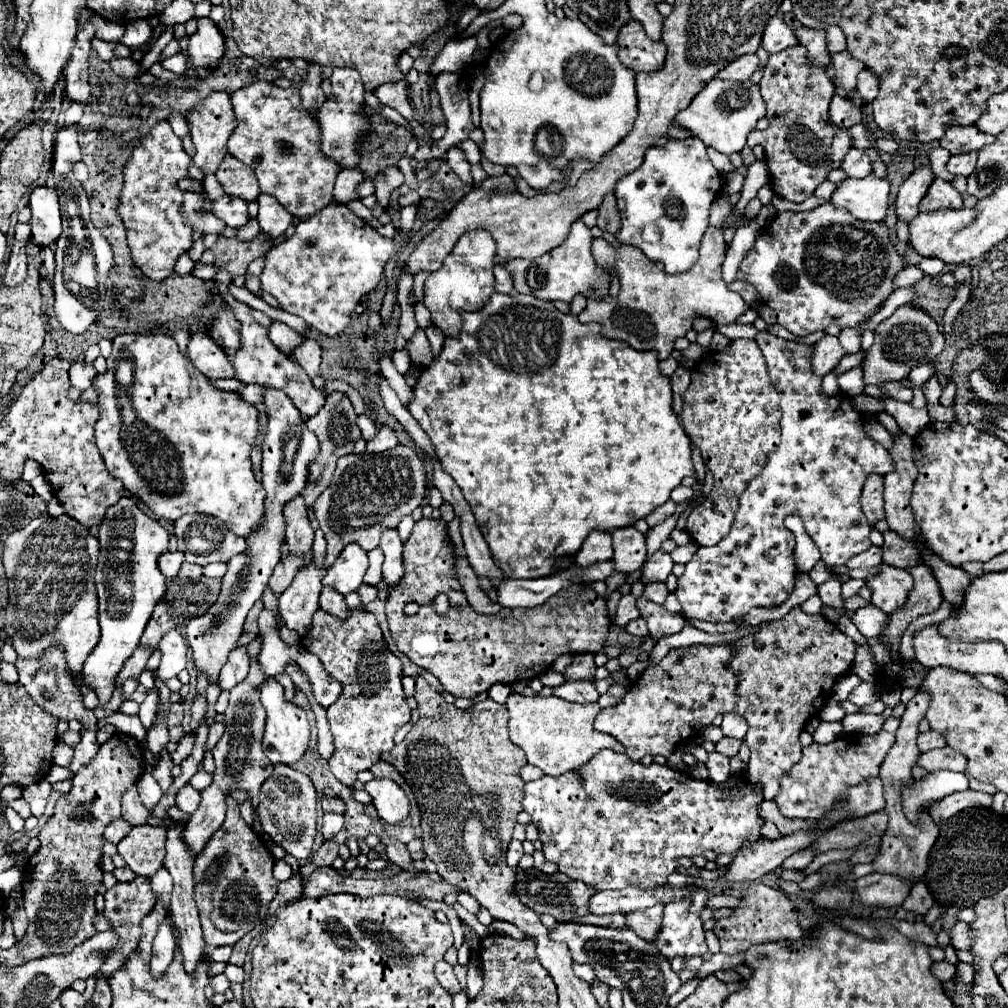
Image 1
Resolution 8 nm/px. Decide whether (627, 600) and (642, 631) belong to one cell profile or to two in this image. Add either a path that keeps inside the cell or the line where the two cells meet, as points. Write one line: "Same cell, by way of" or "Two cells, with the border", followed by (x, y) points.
Two cells, with the border (624, 628), (630, 621), (636, 620), (638, 617), (641, 616)

